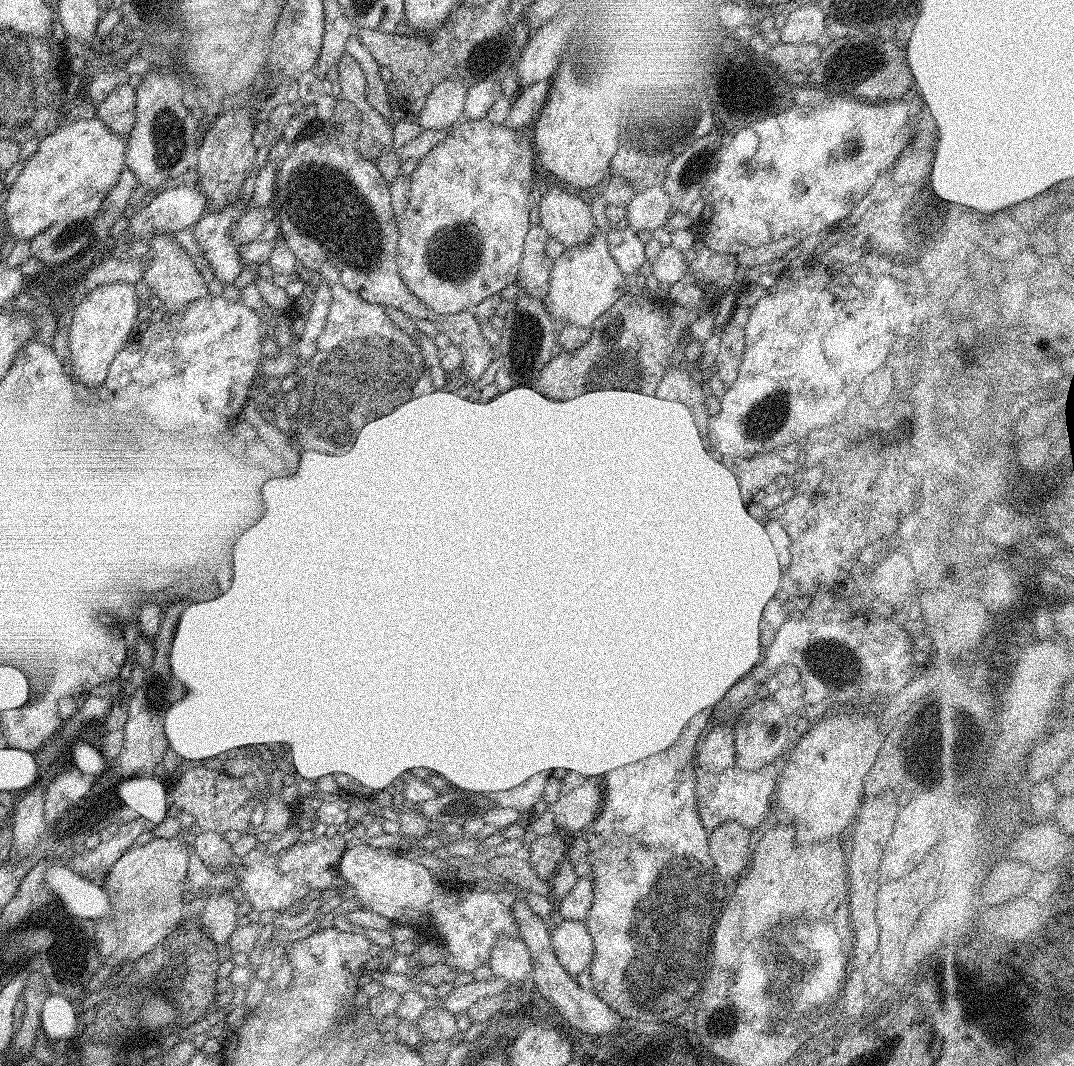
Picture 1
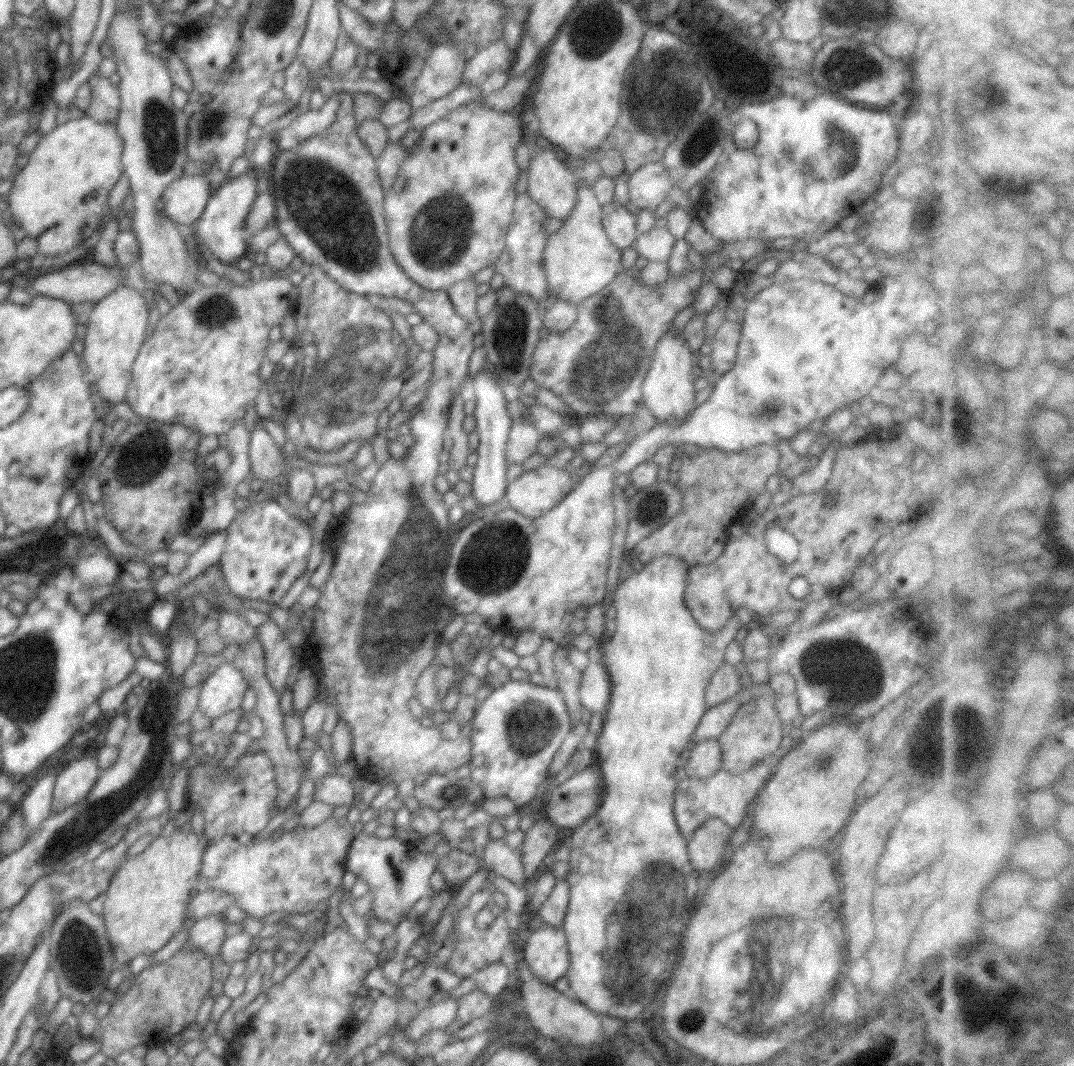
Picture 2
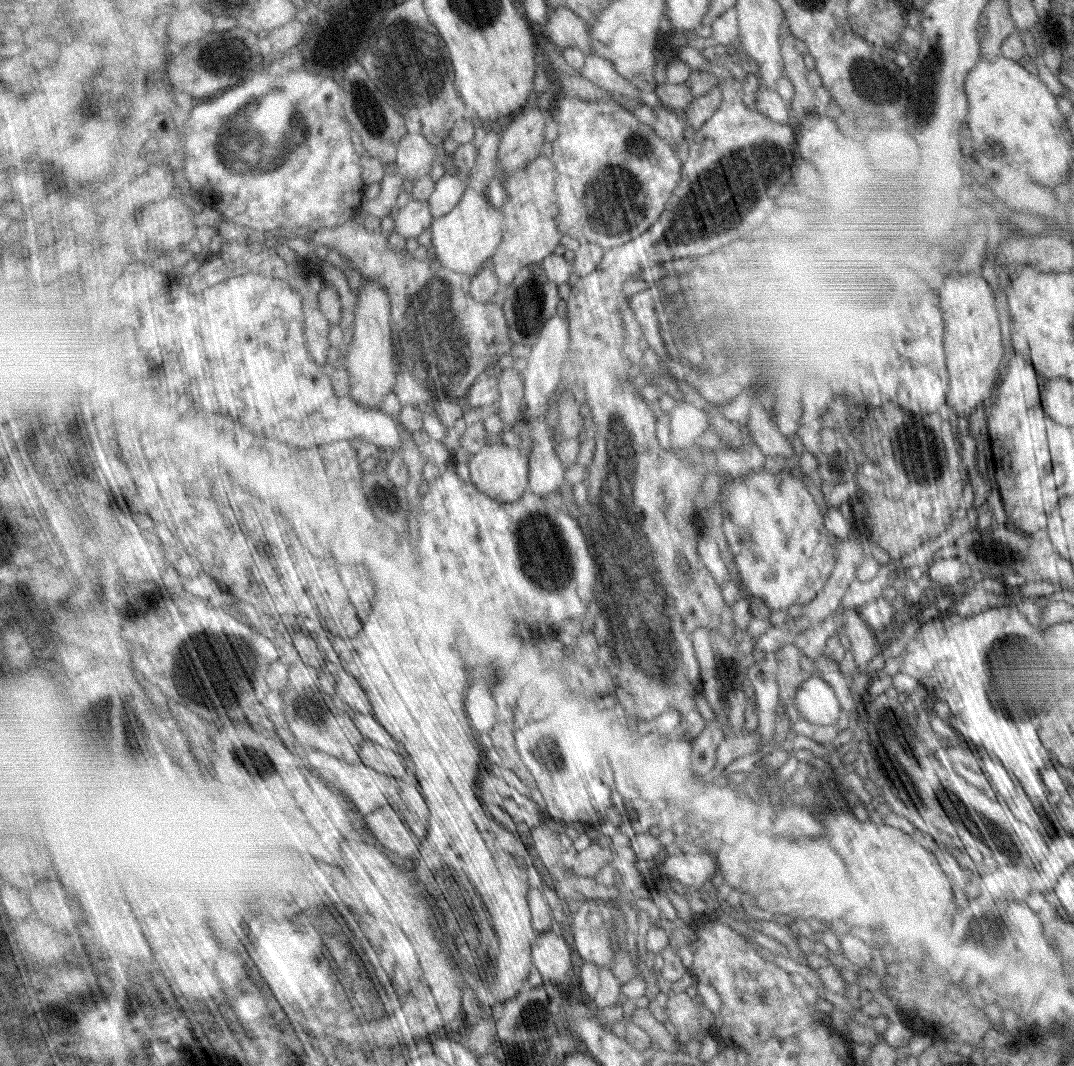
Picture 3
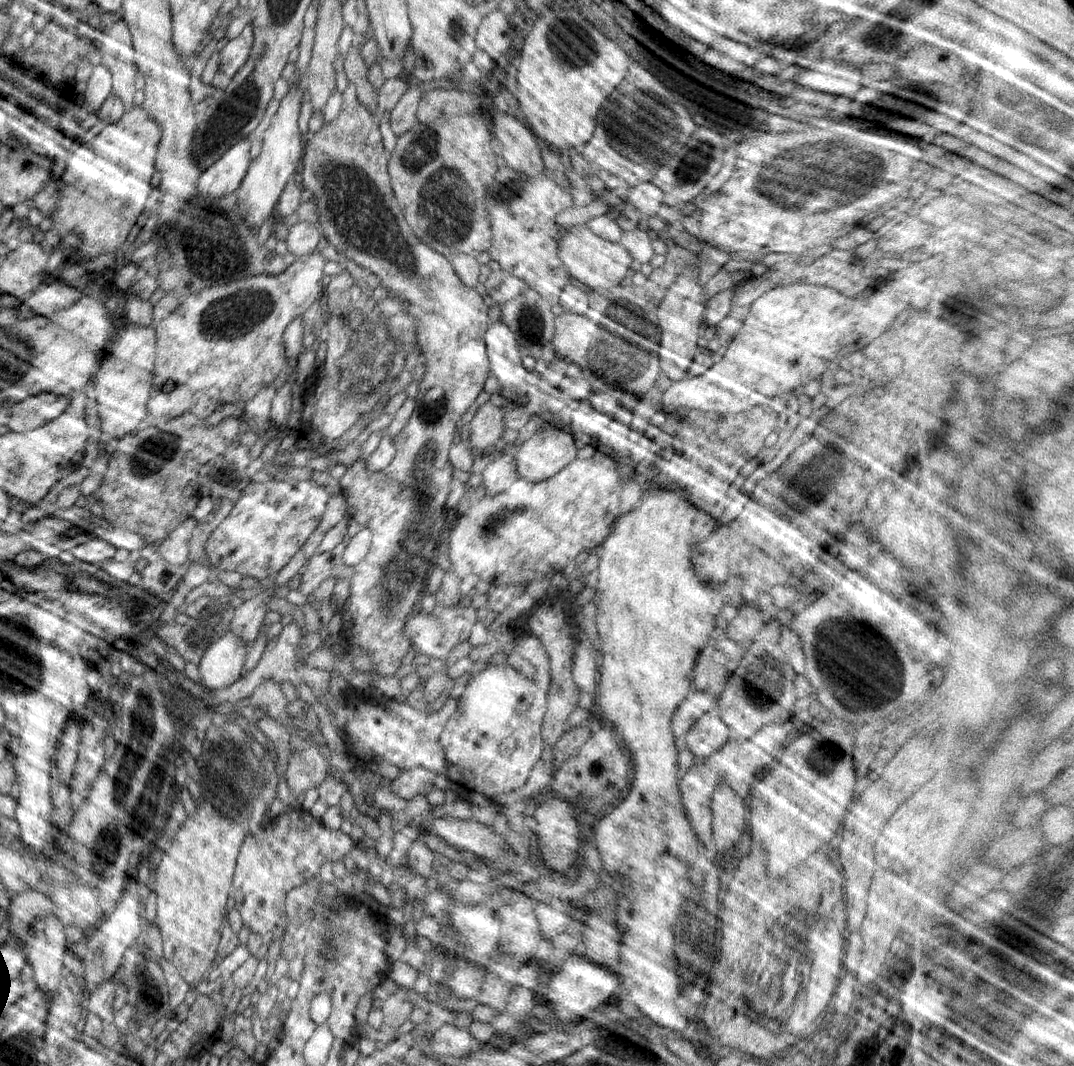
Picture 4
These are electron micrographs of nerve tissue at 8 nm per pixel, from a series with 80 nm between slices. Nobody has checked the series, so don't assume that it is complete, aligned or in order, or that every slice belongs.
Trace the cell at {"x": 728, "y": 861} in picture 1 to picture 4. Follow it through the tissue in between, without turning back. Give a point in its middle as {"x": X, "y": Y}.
{"x": 728, "y": 816}

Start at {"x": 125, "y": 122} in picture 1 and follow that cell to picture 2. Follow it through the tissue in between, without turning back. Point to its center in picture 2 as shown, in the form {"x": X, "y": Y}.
{"x": 103, "y": 106}

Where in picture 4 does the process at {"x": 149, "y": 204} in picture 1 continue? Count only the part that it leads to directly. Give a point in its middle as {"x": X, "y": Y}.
{"x": 224, "y": 175}

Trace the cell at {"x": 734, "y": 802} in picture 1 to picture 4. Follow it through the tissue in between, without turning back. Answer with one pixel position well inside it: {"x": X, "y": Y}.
{"x": 734, "y": 767}

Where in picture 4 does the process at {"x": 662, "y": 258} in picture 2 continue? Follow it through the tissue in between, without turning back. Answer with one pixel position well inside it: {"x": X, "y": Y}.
{"x": 635, "y": 243}

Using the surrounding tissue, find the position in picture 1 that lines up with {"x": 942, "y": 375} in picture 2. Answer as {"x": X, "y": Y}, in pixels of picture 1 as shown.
{"x": 924, "y": 379}

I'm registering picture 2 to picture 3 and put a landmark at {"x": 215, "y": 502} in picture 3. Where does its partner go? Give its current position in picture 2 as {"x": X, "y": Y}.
{"x": 838, "y": 501}

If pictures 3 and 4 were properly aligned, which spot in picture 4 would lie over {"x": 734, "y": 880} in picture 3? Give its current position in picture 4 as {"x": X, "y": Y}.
{"x": 334, "y": 868}

